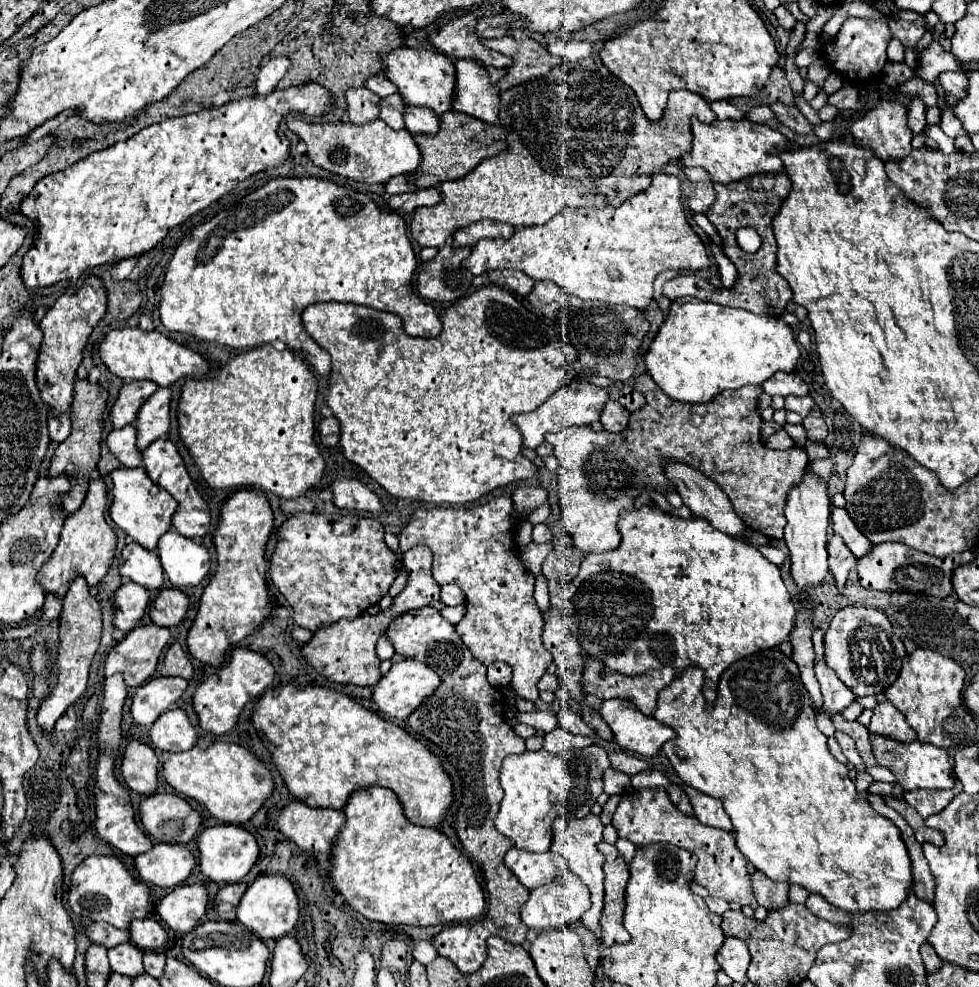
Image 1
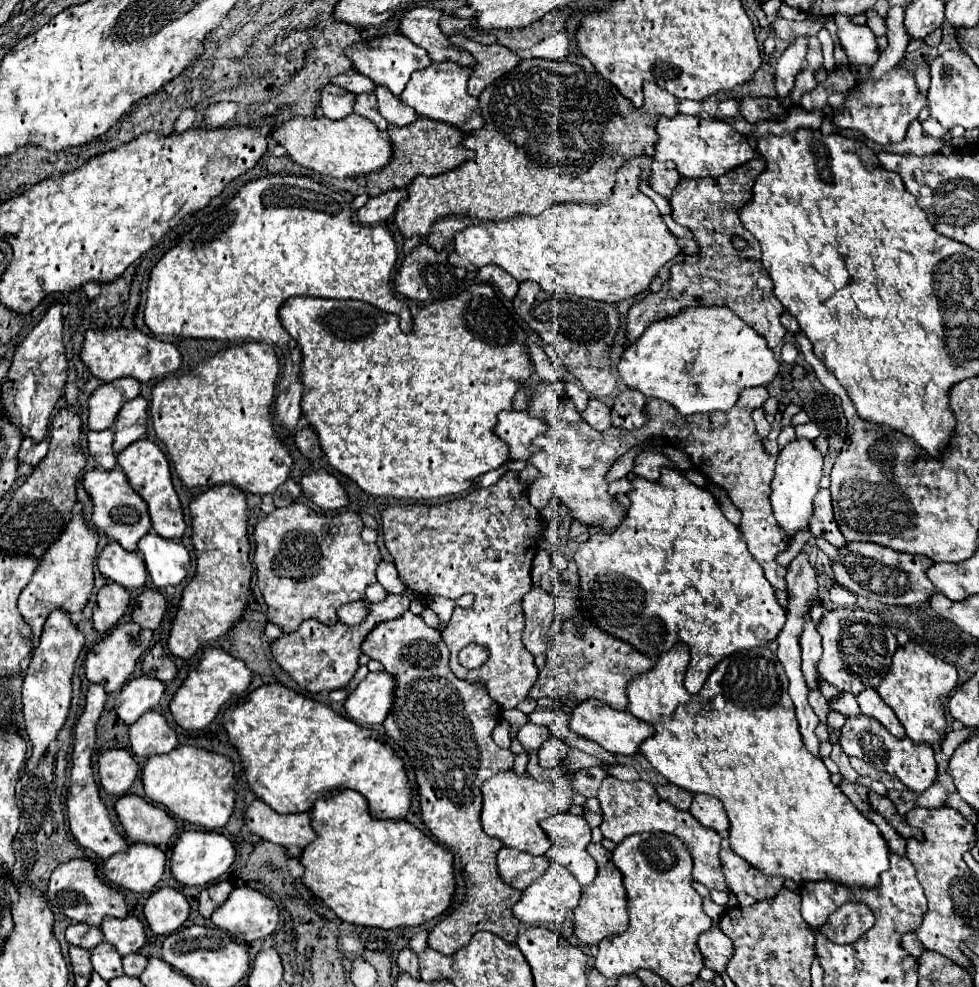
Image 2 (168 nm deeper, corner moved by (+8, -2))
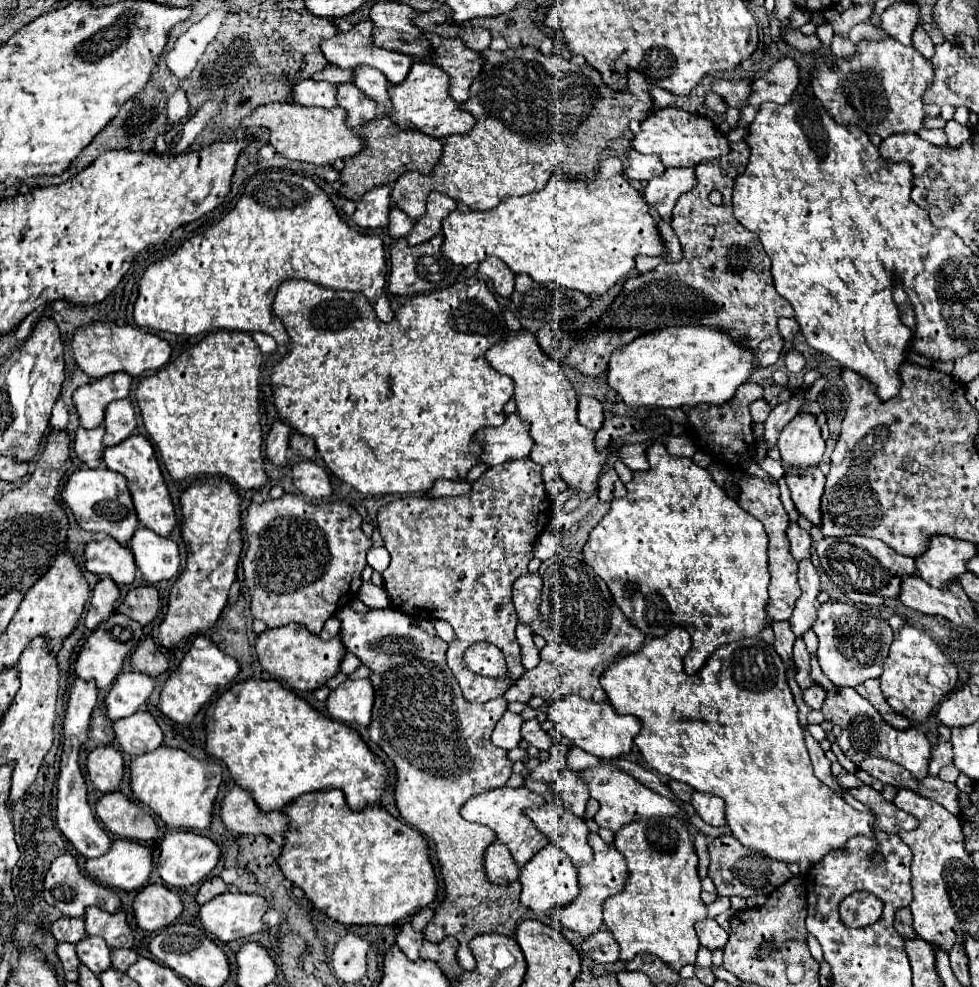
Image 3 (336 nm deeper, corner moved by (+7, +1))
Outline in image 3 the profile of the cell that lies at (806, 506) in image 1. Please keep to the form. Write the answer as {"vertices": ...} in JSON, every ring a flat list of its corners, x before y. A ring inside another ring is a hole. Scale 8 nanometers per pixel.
{"vertices":[[800,413,796,415,780,433,778,449,782,455,782,465,818,465,824,455,824,439,816,423,816,415]]}

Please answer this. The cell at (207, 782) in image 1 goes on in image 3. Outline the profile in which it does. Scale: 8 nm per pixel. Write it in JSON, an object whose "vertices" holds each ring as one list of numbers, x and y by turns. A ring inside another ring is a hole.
{"vertices":[[158,747,138,755,130,763,132,795,148,805,166,825,178,829,206,829,212,819,212,803,222,781,222,767,194,759,182,749]]}

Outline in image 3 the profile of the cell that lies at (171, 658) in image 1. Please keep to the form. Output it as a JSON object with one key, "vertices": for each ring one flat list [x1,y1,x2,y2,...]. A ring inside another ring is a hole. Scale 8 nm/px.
{"vertices":[[150,635,138,643,130,661,136,671,146,673,150,677,156,677,168,669,168,659,160,653,160,649,156,647,156,643]]}

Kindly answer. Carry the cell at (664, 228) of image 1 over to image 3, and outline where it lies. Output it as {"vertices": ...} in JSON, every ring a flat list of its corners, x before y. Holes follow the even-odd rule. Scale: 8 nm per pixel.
{"vertices":[[606,157,602,161,598,161,598,175,590,181,590,179,562,179,562,175,554,175,544,189,540,191,534,191,534,193,528,193,528,195,520,195,520,197,506,197,496,209,488,209,488,211,450,211,448,217,444,219,444,225,442,225,442,235,444,235,444,243,442,243,442,253,446,257,450,257,454,263,458,265,470,265,474,261,482,261,484,257,488,255,496,255,500,257,514,273,526,273,530,275,534,281,540,281,540,283,546,283,546,281,554,281,562,287,568,287,568,289,576,289,576,291,582,291,586,295,602,295,606,293,612,285,616,285,616,281,620,281,622,277,626,277,632,269,634,269,634,257,636,255,664,255,664,243,660,239,660,233,656,229,656,221,654,217,650,217,648,213,648,203,640,197,640,193,622,177,622,171,624,171,624,165,618,157]]}

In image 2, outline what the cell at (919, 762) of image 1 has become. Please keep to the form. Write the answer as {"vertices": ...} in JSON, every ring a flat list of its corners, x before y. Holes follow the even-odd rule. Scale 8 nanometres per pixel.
{"vertices":[[861,714,847,718,845,726,841,728,839,742,841,742,841,748,847,756,859,756,867,764,873,764,877,770,899,778,915,794,925,792,929,786,935,784,937,764,935,764,935,758,933,758,933,748,927,746,927,744,911,744,911,740,907,740,907,738,899,740,893,734,889,734,873,718,865,718]]}

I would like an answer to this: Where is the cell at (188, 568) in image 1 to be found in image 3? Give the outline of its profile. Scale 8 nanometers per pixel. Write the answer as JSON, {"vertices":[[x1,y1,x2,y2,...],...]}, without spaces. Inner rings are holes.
{"vertices":[[146,527,136,529,130,539,130,551,134,555,142,579,148,585,172,579,180,569,178,545,172,539,160,537]]}

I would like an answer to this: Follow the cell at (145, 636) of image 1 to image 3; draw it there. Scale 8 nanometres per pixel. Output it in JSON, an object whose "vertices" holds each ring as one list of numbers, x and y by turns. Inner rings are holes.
{"vertices":[[114,613,104,623,100,623,96,627,96,631,80,647,76,663,74,663,76,677,80,677,84,681,96,681,98,689,108,689,112,685,112,681,120,675,124,657,138,645,138,641,142,637,144,637,142,627,136,625,136,621,132,621,130,617,124,617,120,613]]}

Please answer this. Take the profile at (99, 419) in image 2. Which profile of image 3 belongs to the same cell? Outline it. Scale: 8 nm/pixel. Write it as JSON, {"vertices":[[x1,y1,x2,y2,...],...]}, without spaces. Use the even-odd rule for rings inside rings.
{"vertices":[[110,373,102,379,94,379,74,391,72,401,80,417,80,427,94,429,104,421,104,409,116,399,124,399,130,393,132,377,128,373]]}

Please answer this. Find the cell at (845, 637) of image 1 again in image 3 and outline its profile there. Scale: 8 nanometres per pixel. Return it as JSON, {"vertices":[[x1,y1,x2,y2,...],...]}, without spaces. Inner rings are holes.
{"vertices":[[826,601,816,609,816,621,812,625,818,635,818,659,822,673,834,685,856,687,866,679,878,679,882,665,892,645,892,629,878,607,852,605,842,601]]}

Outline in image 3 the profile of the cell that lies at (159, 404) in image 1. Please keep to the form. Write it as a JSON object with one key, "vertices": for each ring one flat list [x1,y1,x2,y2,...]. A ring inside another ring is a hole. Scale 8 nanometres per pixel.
{"vertices":[[130,399,112,401,104,411,104,447,118,445,136,429,136,413]]}

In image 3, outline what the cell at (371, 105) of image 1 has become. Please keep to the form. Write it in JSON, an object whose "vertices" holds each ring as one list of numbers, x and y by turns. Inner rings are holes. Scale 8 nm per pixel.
{"vertices":[[302,79,294,83,292,87,292,99,306,107,336,107,336,85,326,81,314,81,314,79]]}

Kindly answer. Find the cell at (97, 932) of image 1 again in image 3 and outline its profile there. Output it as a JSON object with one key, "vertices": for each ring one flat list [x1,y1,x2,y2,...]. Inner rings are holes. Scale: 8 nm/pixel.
{"vertices":[[60,917,58,921,52,923,50,931,52,931,56,941,66,941,66,943,76,943,86,935,84,933,84,921,72,919,72,917]]}

